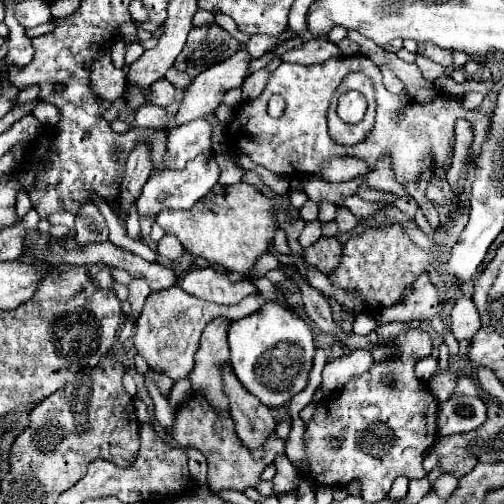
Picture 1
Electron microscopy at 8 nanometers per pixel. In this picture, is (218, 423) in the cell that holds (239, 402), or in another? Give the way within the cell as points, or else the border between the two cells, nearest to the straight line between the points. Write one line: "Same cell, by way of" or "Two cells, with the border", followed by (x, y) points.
Two cells, with the border (229, 413), (234, 421), (236, 436), (238, 436), (242, 444), (249, 451), (259, 450), (264, 445), (264, 442), (275, 433)

